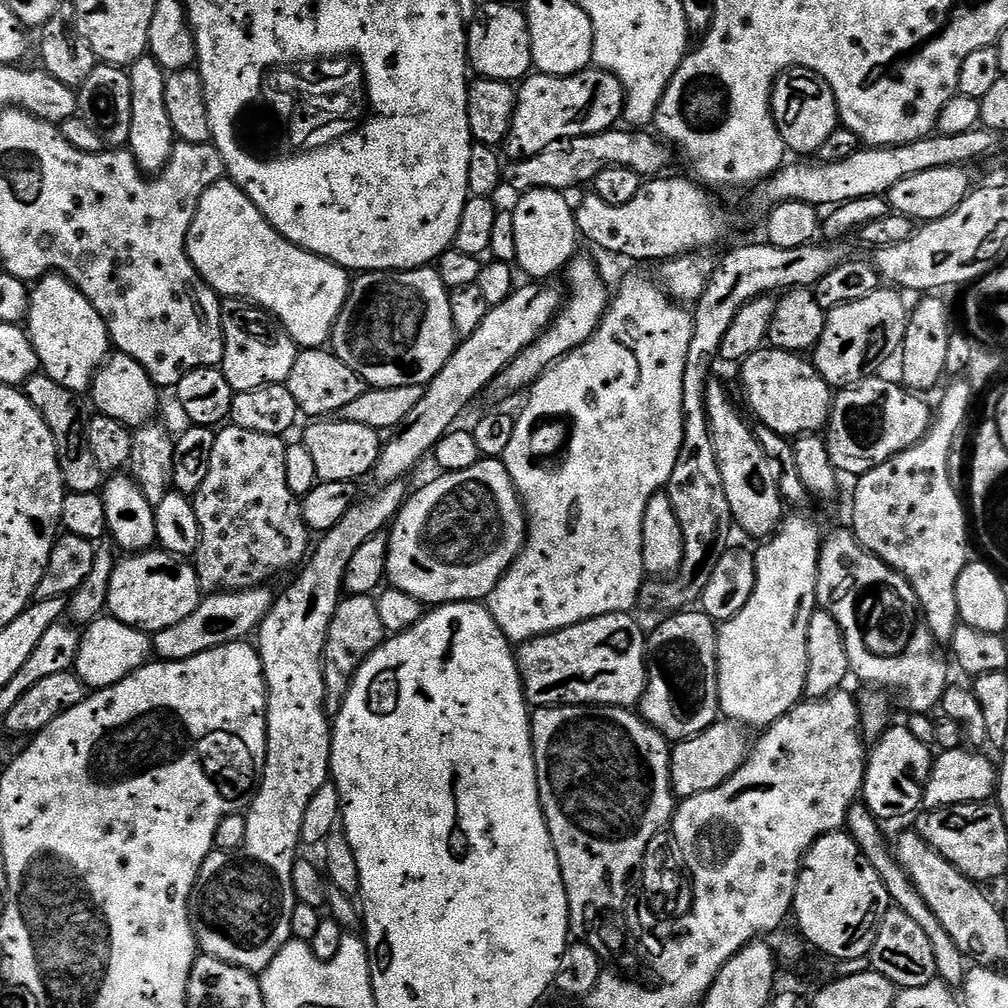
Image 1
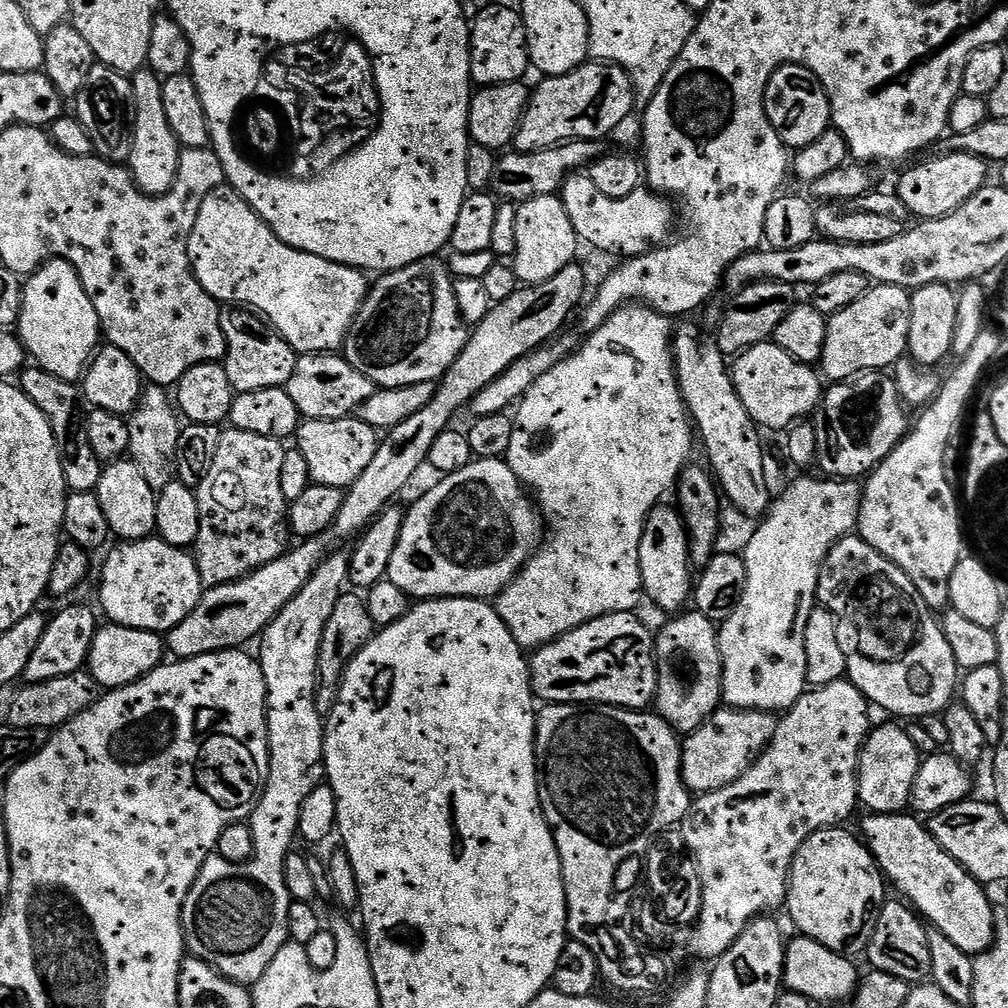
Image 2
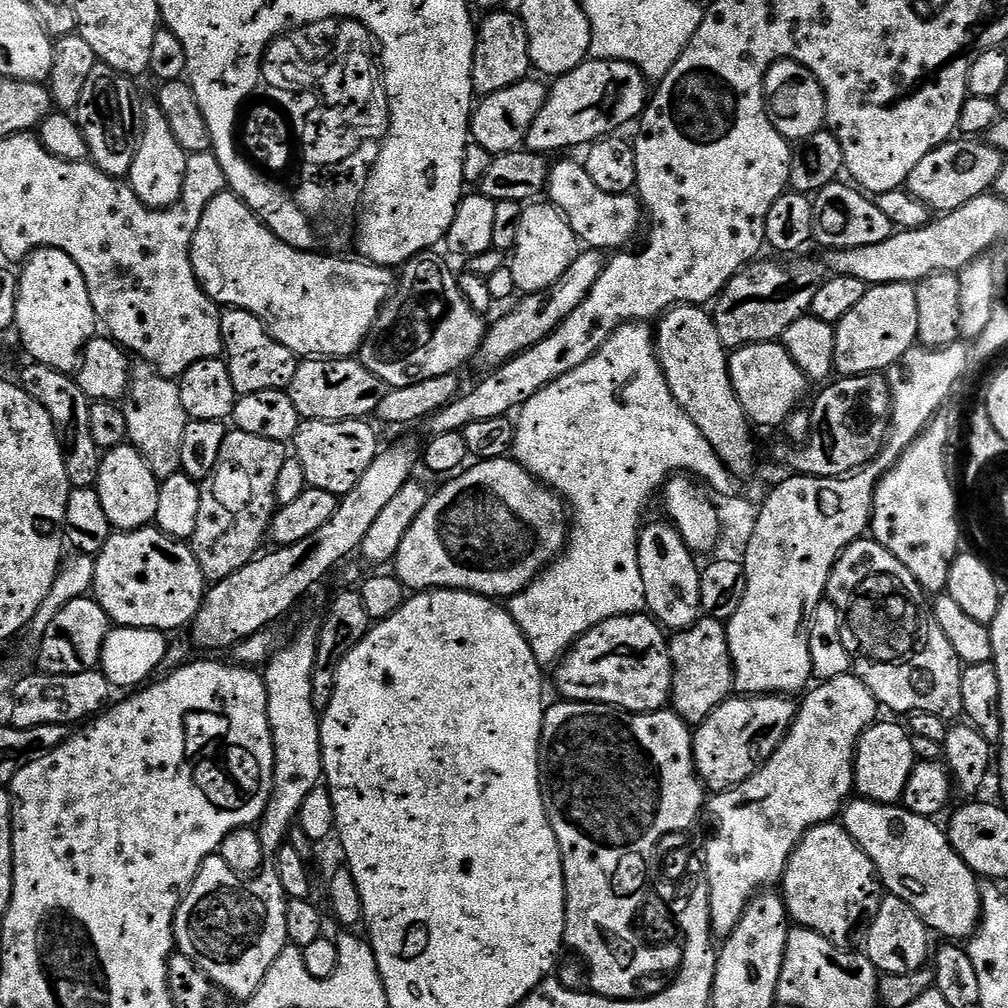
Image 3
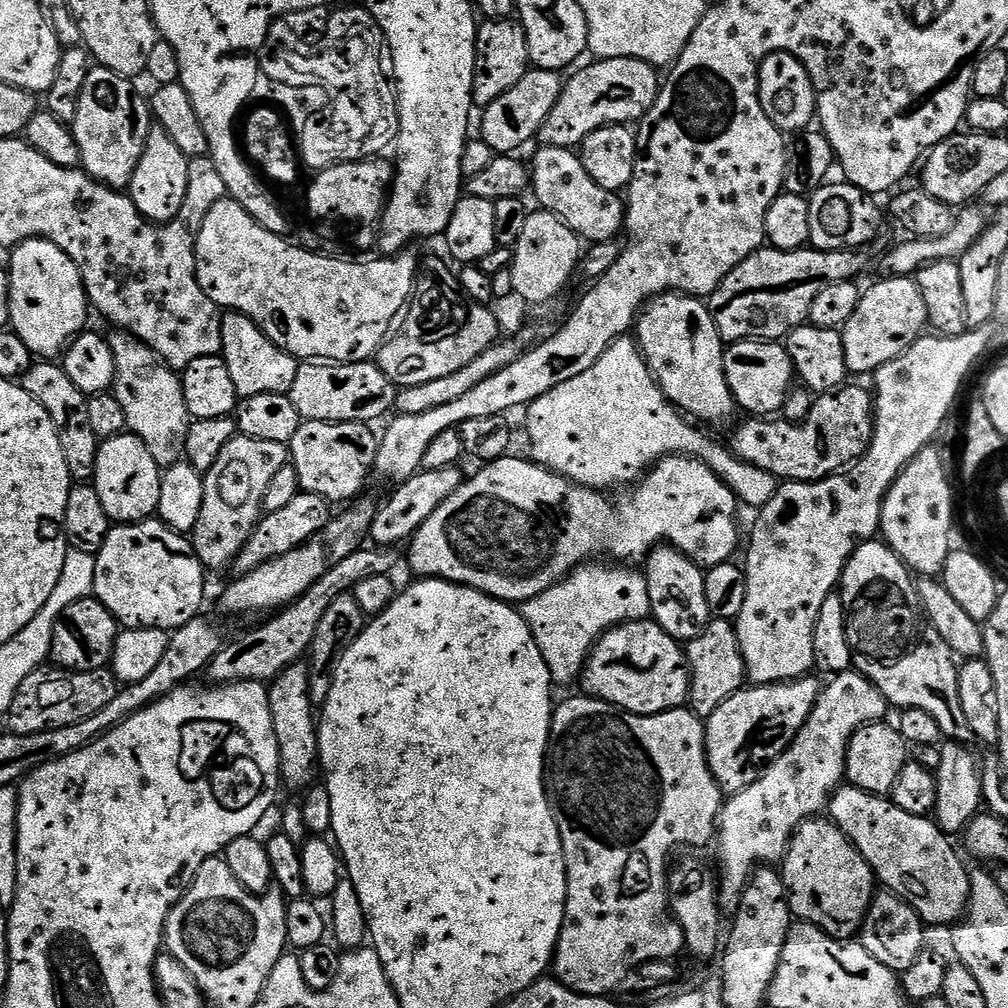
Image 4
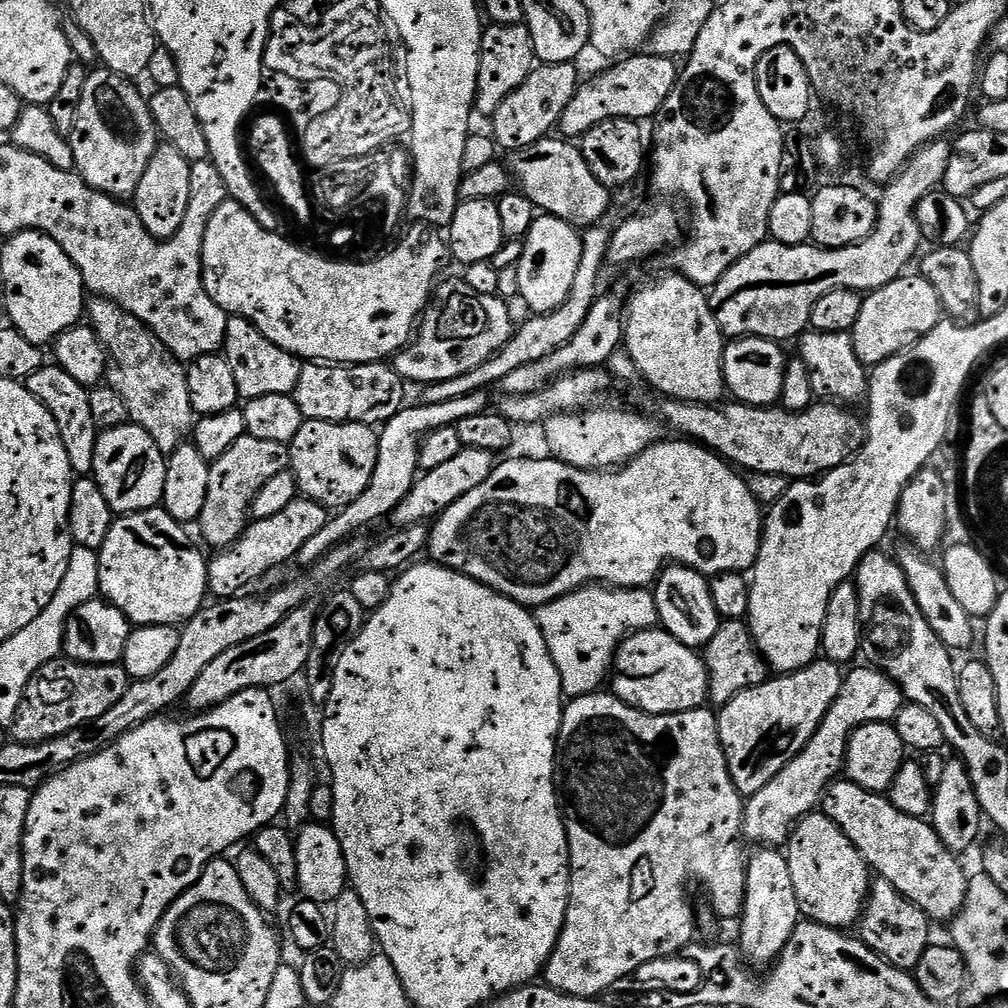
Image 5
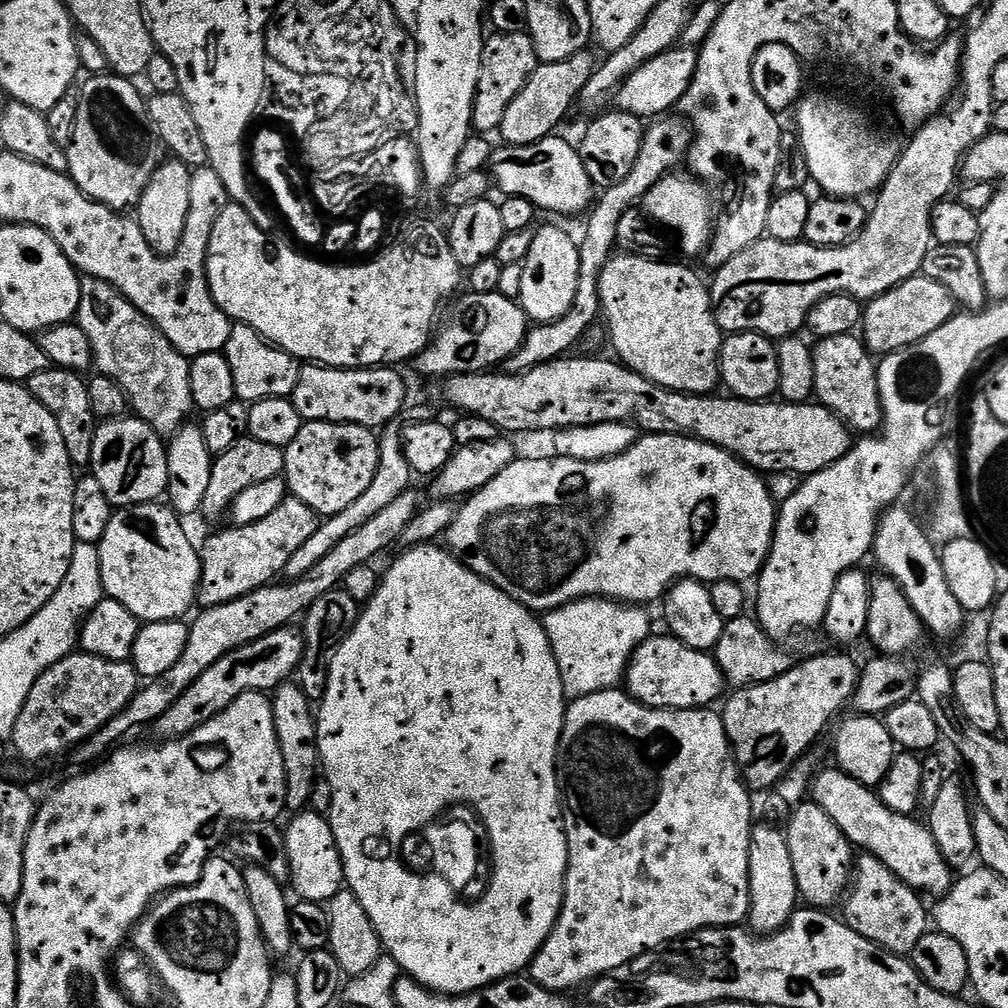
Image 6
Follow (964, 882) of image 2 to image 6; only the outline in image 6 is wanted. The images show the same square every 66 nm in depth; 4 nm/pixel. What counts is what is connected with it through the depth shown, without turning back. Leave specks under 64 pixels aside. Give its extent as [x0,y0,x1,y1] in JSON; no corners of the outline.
[810,767,954,898]

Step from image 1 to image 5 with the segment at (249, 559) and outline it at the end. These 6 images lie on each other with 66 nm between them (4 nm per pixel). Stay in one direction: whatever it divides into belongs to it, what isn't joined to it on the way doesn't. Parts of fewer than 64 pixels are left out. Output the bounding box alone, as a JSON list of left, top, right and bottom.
[198,434,289,550]

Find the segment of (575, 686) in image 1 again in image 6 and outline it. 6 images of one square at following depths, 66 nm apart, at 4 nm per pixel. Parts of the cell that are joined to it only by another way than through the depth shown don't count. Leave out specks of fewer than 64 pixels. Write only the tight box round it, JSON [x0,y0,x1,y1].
[626,634,726,708]

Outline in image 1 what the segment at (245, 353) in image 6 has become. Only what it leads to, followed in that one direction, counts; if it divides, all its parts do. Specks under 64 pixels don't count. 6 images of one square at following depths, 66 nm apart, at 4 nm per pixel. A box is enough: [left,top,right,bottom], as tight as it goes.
[220,298,298,393]

